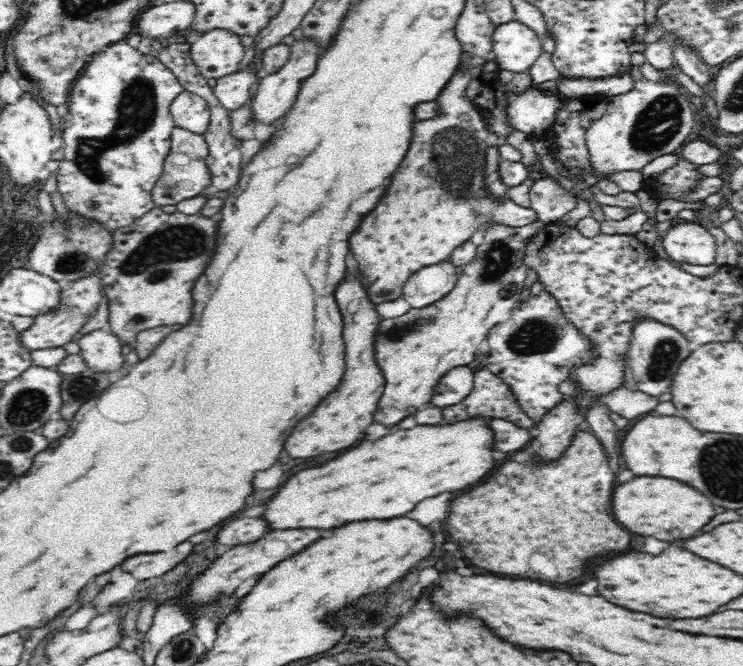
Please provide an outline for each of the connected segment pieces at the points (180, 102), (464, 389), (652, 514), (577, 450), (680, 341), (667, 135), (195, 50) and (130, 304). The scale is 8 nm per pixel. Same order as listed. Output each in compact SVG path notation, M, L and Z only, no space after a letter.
M182 92L169 106L177 127L203 135L211 121L209 104L190 92Z
M466 366L454 367L448 370L430 396L430 404L436 408L446 408L460 404L470 394L474 382L474 371Z
M636 476L614 488L612 514L628 530L654 536L658 540L676 540L698 534L712 518L714 504L696 488L680 484L680 480L668 480L662 476Z
M588 427L578 430L556 460L544 462L536 454L530 454L528 460L520 462L516 460L516 456L510 456L498 468L492 468L482 484L450 502L450 512L446 518L448 536L462 548L462 552L474 566L488 572L550 582L574 580L584 574L586 564L590 564L594 558L626 550L630 542L630 534L622 530L608 512L608 502L614 486L614 474L608 466L608 454L602 442Z
M636 317L631 324L631 330L626 353L632 384L634 388L642 392L658 397L662 392L670 390L672 376L676 374L679 364L686 360L693 350L690 349L684 333L652 317Z
M636 74L630 92L608 98L608 108L586 131L591 172L599 179L620 172L642 172L656 158L674 154L686 142L696 121L696 109L682 88L668 83L653 84Z
M222 30L205 33L191 44L192 59L206 78L219 79L236 72L245 51L240 37Z
M152 207L127 227L113 230L112 250L108 252L99 268L103 292L109 300L109 322L113 334L122 344L128 342L135 346L135 338L142 330L172 324L190 324L192 320L192 290L196 280L204 274L212 256L216 254L216 238L218 238L218 218L198 215L187 215L176 211L166 213L162 207Z

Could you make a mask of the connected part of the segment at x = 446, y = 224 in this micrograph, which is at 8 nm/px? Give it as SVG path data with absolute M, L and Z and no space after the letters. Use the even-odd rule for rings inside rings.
M462 68L448 79L448 84L446 84L446 86L444 86L444 90L440 92L440 96L434 100L437 104L435 115L433 117L414 122L412 125L412 144L408 146L408 152L406 152L404 162L400 164L398 172L394 172L394 176L392 176L392 184L390 184L390 186L388 186L388 190L384 192L384 198L380 198L380 200L378 200L376 208L374 208L372 212L368 212L368 216L364 216L364 220L360 220L360 226L358 226L358 228L356 228L356 232L352 232L352 236L350 236L350 248L354 250L354 256L356 256L358 264L360 264L359 274L362 275L362 281L364 281L364 285L366 285L366 289L368 289L368 295L371 296L372 302L376 305L382 302L388 302L388 300L396 300L396 298L400 298L402 296L401 294L404 283L413 272L419 271L420 268L427 267L430 264L435 265L436 262L439 263L441 260L450 257L451 252L454 251L459 244L462 244L465 240L470 238L470 234L474 229L480 226L484 227L488 223L496 222L514 227L539 223L538 212L536 212L536 210L530 207L520 206L520 204L516 204L516 202L511 199L500 205L500 198L498 198L498 200L495 200L495 198L489 198L489 194L487 194L487 190L485 190L485 187L483 186L483 168L487 155L486 150L488 148L486 146L486 141L484 140L488 138L489 131L485 126L484 120L481 118L480 110L466 97L466 88L468 88L468 84L470 84L469 72L467 72L465 68ZM492 213L492 221L488 223L485 222L485 218Z

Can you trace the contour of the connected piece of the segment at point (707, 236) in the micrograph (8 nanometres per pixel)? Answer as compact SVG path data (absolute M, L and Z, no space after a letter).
M684 221L667 228L661 240L675 264L710 266L717 254L716 239L707 229L706 221Z

